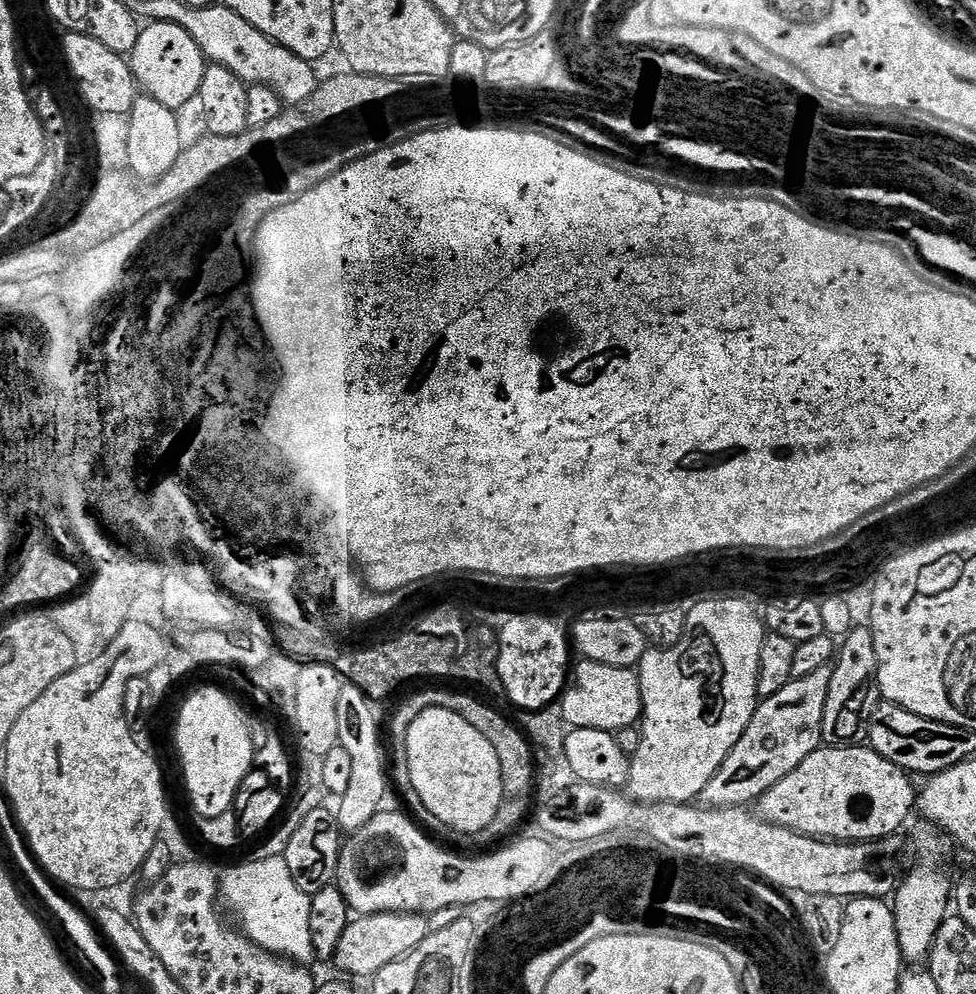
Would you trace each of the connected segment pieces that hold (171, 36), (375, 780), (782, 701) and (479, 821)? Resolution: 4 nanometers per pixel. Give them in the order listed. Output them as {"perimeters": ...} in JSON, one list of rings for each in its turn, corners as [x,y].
{"perimeters":[[[[170,22],[145,23],[130,54],[130,63],[137,85],[170,109],[181,110],[199,97],[206,61],[198,42],[194,42],[194,38],[190,38],[182,26]]],[[[345,683],[348,692],[338,694],[338,740],[350,753],[350,786],[346,794],[339,797],[340,808],[335,809],[336,821],[345,833],[357,832],[370,818],[385,807],[384,795],[388,792],[388,764],[384,761],[384,744],[380,741],[380,724],[376,712],[367,696],[362,692],[352,692],[354,685]]],[[[826,663],[805,678],[793,677],[782,690],[765,697],[757,705],[743,738],[700,792],[703,805],[713,809],[749,805],[816,752],[823,741],[826,697],[834,668],[833,663]]],[[[427,708],[410,722],[402,740],[408,755],[408,780],[434,819],[456,832],[480,832],[491,826],[506,800],[502,770],[494,746],[466,718],[449,708]]]]}

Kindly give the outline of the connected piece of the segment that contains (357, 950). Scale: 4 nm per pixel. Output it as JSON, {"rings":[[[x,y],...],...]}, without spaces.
{"rings":[[[379,912],[369,916],[357,915],[349,919],[345,932],[338,939],[334,964],[345,972],[343,973],[345,977],[371,978],[386,966],[390,966],[390,962],[413,952],[428,937],[430,931],[428,920],[427,915],[418,912]]]}

